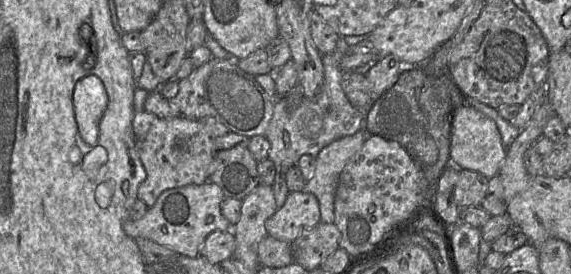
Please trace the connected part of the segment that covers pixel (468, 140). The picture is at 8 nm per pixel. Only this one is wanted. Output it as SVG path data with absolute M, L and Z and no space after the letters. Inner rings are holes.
M465 104L454 109L451 115L450 164L492 178L498 174L505 156L506 148L496 124L491 119Z

